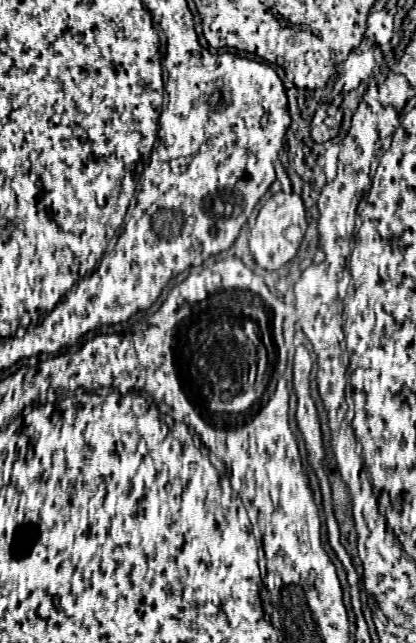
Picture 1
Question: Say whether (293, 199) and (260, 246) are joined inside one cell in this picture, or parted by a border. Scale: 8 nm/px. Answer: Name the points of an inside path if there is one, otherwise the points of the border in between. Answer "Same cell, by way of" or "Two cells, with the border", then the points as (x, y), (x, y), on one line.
Same cell, by way of (260, 249)

